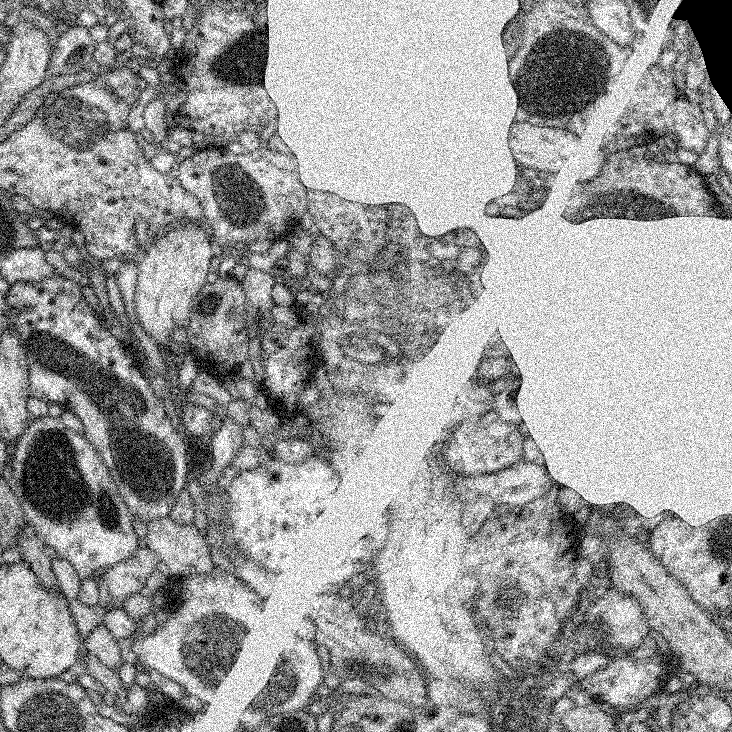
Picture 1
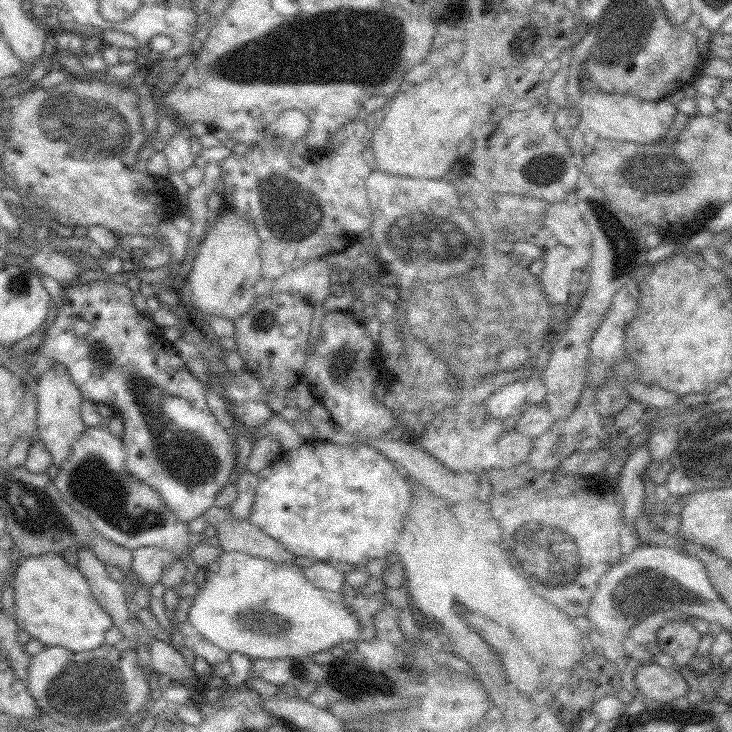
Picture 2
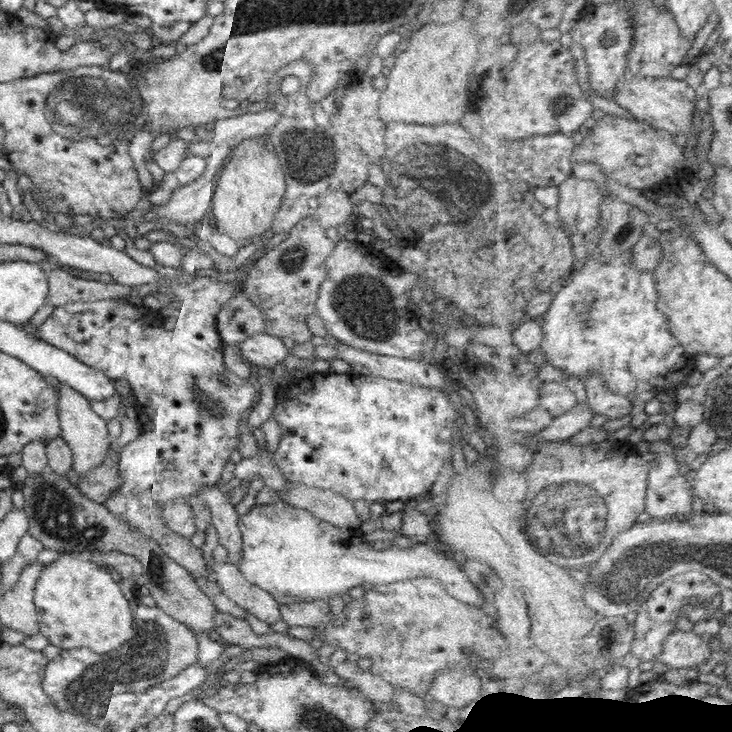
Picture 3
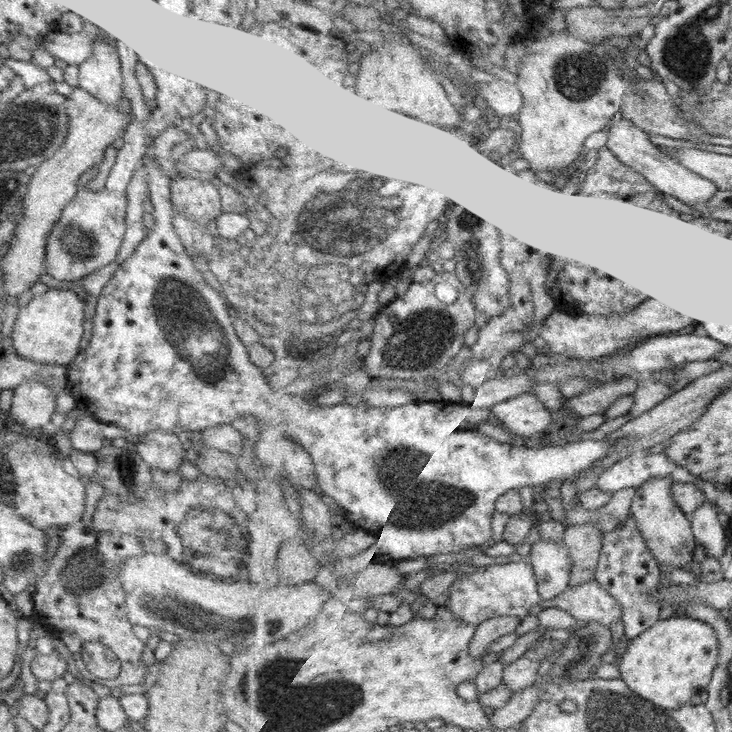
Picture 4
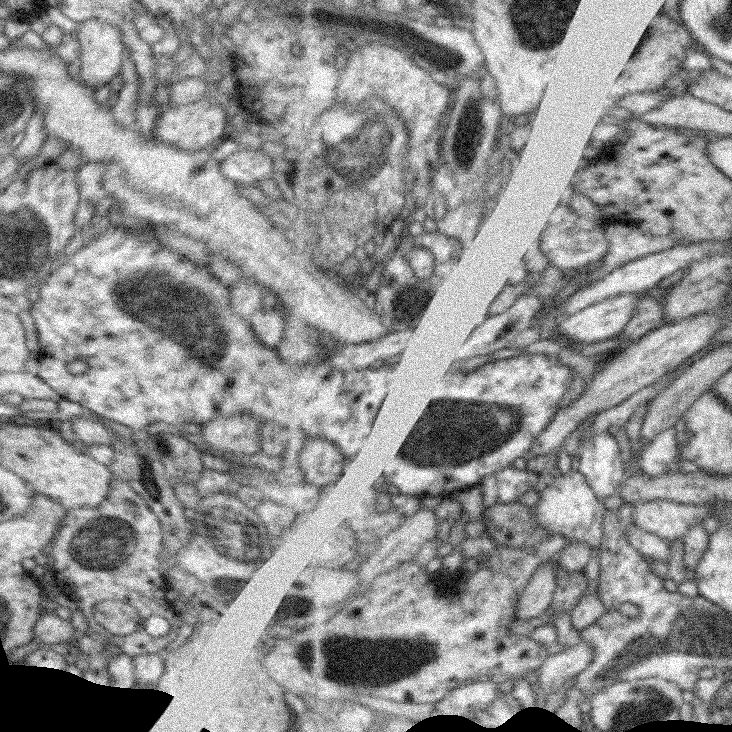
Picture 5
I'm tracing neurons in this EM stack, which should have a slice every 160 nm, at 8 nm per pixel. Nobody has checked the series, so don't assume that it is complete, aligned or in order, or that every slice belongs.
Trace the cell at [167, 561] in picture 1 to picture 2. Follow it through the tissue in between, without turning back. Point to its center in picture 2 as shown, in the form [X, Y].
[234, 536]

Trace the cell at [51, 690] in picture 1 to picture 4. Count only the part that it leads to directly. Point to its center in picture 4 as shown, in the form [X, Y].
[597, 718]

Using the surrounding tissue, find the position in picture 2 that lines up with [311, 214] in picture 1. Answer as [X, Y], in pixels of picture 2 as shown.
[375, 218]

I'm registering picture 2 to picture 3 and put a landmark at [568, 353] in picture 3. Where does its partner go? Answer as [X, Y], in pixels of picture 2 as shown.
[546, 385]

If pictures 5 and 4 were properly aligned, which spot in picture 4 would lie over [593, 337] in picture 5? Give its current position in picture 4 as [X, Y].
[529, 430]

